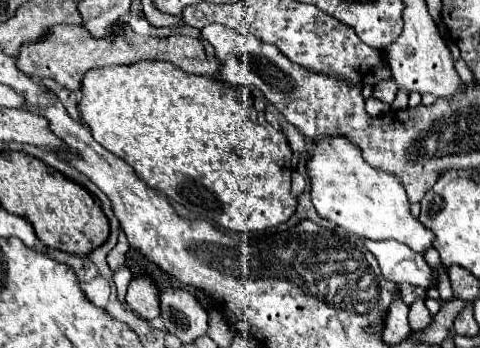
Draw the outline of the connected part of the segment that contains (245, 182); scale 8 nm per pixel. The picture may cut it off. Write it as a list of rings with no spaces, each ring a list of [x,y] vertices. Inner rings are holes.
[[[136,62],[136,64],[124,64],[124,66],[96,68],[96,70],[90,70],[84,76],[84,82],[82,82],[80,116],[82,116],[82,122],[88,124],[94,140],[98,144],[102,144],[108,152],[112,152],[112,154],[120,156],[122,160],[126,160],[134,168],[134,172],[138,174],[140,180],[144,180],[150,188],[160,190],[170,200],[182,204],[190,212],[198,214],[204,220],[210,220],[212,224],[216,224],[220,228],[241,233],[266,230],[266,228],[284,224],[294,214],[294,210],[298,206],[298,198],[292,194],[292,170],[294,168],[292,168],[292,150],[288,146],[288,140],[286,140],[286,136],[280,130],[276,130],[272,124],[266,122],[264,112],[256,110],[254,98],[252,98],[246,88],[228,86],[228,84],[216,80],[214,76],[188,74],[182,68],[174,66],[172,62]]]

